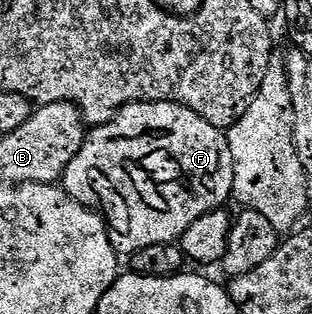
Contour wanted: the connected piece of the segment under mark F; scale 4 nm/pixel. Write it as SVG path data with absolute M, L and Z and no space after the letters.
M163 100L157 104L131 104L123 108L110 122L95 125L87 133L84 144L67 166L62 179L62 187L65 192L72 195L82 206L91 208L103 216L104 223L108 226L110 242L120 254L131 254L144 249L146 246L177 243L180 236L186 234L186 230L190 230L190 226L194 226L194 222L198 222L198 218L202 218L202 214L210 214L223 209L224 203L229 203L233 199L233 186L234 163L231 158L227 135L221 129L210 126L210 122L206 122L206 118L194 114L194 110L184 108L180 104L172 104L168 100Z

